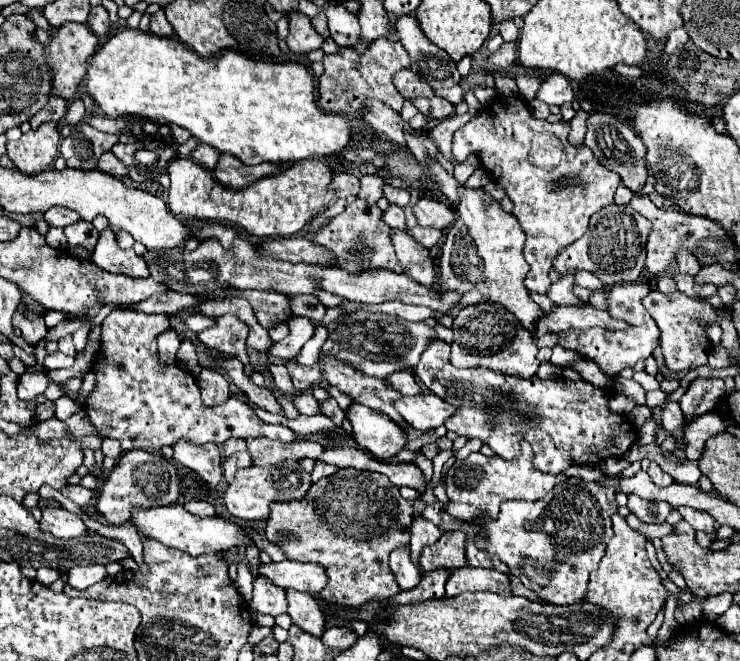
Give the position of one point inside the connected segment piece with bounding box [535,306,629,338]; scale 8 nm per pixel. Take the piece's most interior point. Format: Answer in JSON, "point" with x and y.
{"point":[562,318]}

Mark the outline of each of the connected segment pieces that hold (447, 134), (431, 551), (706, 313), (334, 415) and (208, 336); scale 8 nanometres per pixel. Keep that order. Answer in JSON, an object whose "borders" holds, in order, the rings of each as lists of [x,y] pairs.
{"borders":[[[[451,116],[451,118],[447,118],[447,120],[439,122],[435,128],[421,132],[419,136],[429,136],[429,138],[435,142],[435,146],[441,150],[441,154],[443,154],[445,160],[449,160],[449,162],[453,162],[453,164],[459,164],[459,162],[455,160],[453,152],[451,152],[451,138],[453,138],[455,130],[457,130],[459,126],[463,126],[467,120],[471,120],[471,116]]],[[[463,530],[443,532],[443,536],[437,540],[437,544],[423,550],[423,554],[421,554],[423,570],[427,570],[427,572],[437,570],[437,568],[457,570],[457,568],[467,566],[465,544],[467,544],[467,534]]],[[[653,290],[649,292],[649,296],[645,296],[643,306],[647,308],[647,312],[653,316],[653,320],[657,322],[661,330],[661,350],[663,350],[665,364],[669,370],[683,372],[683,370],[691,370],[701,364],[707,364],[707,352],[711,344],[707,340],[703,326],[717,320],[717,312],[711,304],[691,300],[681,292],[665,296],[659,290]]],[[[329,398],[327,402],[323,402],[323,404],[321,404],[321,410],[323,410],[323,414],[329,416],[335,424],[341,424],[341,422],[343,422],[343,410],[339,408],[339,404],[337,404],[333,398]]],[[[221,316],[217,318],[217,324],[201,334],[199,340],[209,346],[209,348],[215,348],[219,352],[225,352],[225,354],[233,354],[237,360],[246,365],[250,362],[250,359],[245,352],[245,340],[247,340],[247,334],[249,334],[249,326],[239,320],[237,316]]]]}

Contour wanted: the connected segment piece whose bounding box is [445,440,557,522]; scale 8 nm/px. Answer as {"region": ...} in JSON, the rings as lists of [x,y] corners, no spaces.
{"region":[[[521,440],[521,452],[513,460],[505,460],[497,454],[483,456],[481,452],[469,454],[465,460],[449,466],[447,470],[447,496],[449,506],[447,512],[463,522],[473,520],[473,516],[481,512],[489,512],[491,516],[499,514],[499,506],[505,500],[541,500],[553,486],[557,484],[557,474],[547,474],[535,468],[533,450],[529,442]]]}

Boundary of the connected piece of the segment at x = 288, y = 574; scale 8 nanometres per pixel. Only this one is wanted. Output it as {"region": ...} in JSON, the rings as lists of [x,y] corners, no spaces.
{"region":[[[283,560],[283,562],[259,564],[257,572],[259,576],[265,576],[267,580],[271,580],[281,588],[295,588],[299,592],[307,592],[313,596],[317,596],[327,584],[327,574],[317,564]]]}

